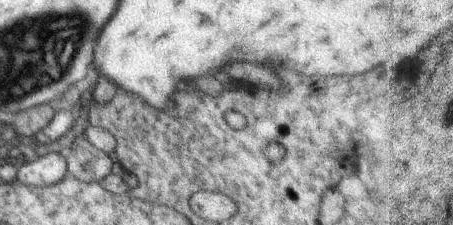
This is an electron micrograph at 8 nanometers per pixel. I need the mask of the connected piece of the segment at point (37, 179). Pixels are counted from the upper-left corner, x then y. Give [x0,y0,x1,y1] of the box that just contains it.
[17,153,68,187]

